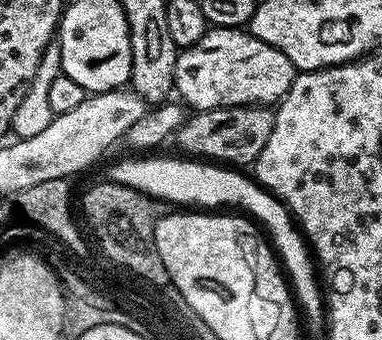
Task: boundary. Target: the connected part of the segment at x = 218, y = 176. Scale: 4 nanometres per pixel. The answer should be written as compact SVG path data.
M148 154L143 158L132 158L136 160L116 160L109 166L106 180L110 183L117 183L118 186L133 188L133 190L151 196L155 200L168 204L170 202L172 206L199 206L204 210L216 210L219 209L216 208L219 204L237 204L238 207L245 208L245 210L240 209L245 213L253 212L253 214L248 214L255 217L266 229L266 232L266 227L268 227L269 233L267 232L267 235L270 237L271 243L290 277L295 299L298 301L303 315L305 312L312 324L318 323L319 320L321 323L325 319L326 308L322 303L322 288L318 283L318 272L314 267L309 245L306 243L301 229L294 223L293 217L281 201L261 187L255 179L249 178L247 180L240 173L243 171L221 166L216 162L201 162L196 158L167 160L164 156L156 155L160 154Z

